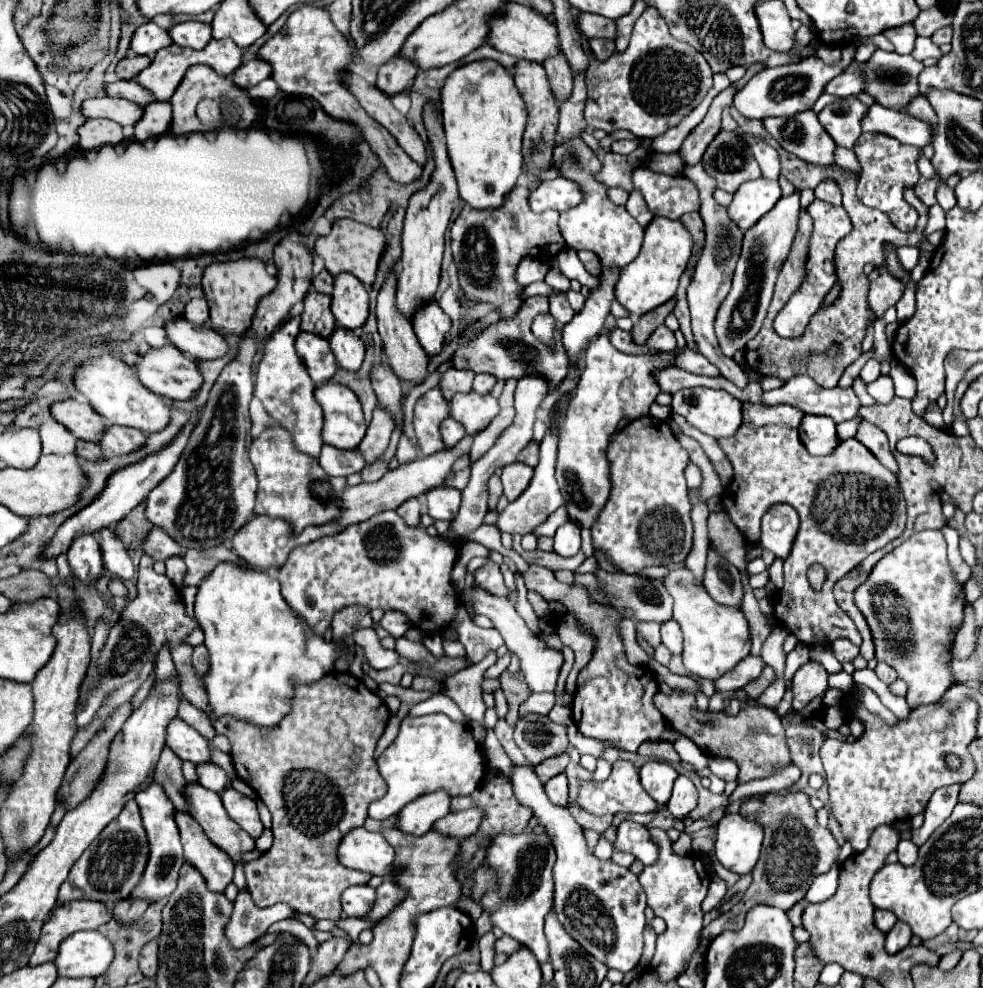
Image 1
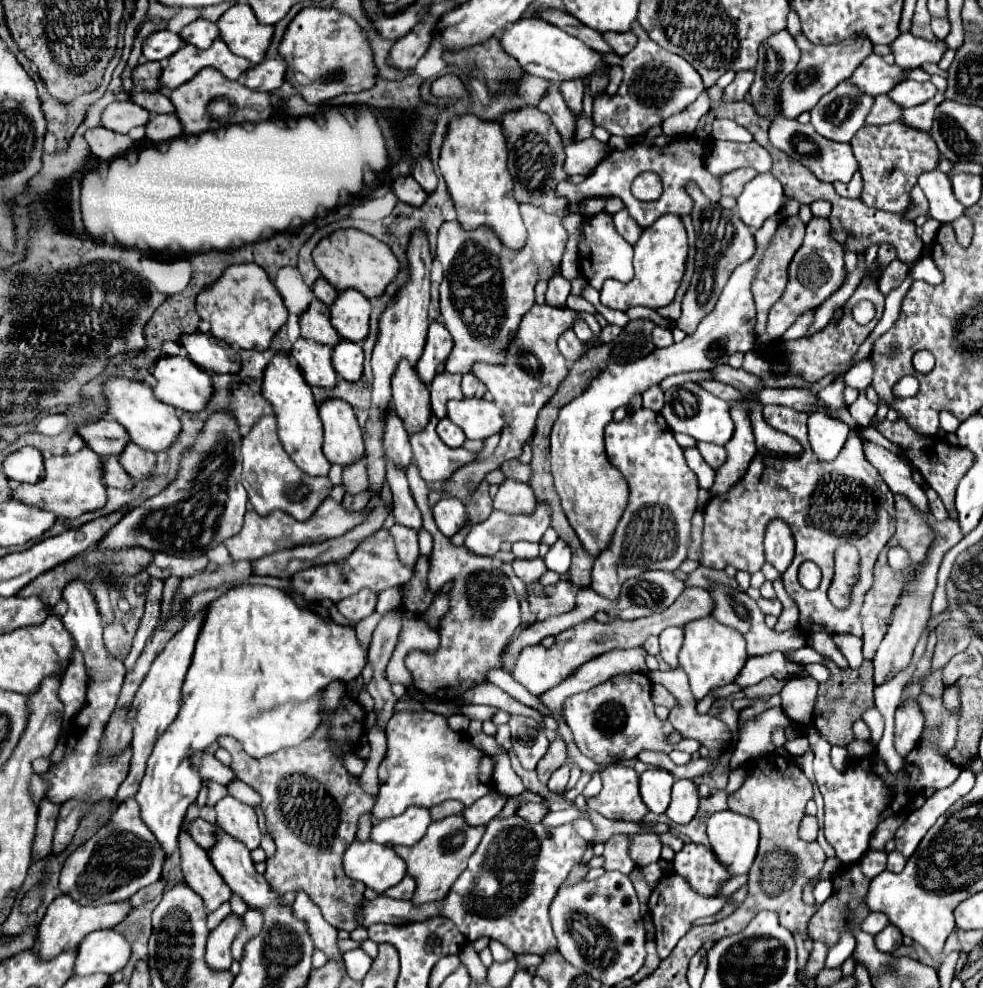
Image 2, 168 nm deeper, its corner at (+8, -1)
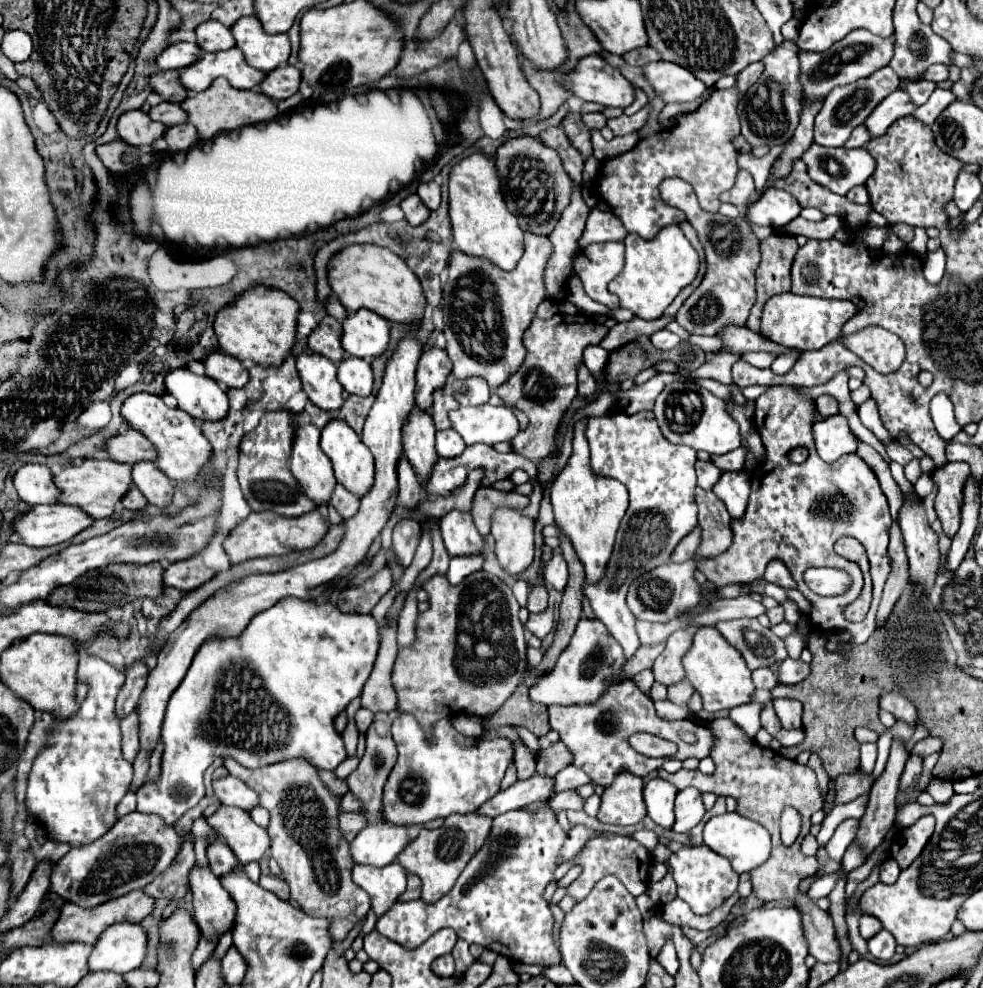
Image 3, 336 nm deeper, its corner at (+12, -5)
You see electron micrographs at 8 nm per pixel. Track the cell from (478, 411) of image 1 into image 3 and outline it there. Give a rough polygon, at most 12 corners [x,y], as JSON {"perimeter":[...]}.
{"perimeter":[[468,406],[450,414],[472,444],[510,442],[518,420],[506,406]]}

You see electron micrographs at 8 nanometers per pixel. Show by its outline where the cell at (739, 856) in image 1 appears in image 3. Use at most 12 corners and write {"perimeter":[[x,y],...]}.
{"perimeter":[[736,812],[704,826],[704,844],[742,874],[770,856],[770,834]]}

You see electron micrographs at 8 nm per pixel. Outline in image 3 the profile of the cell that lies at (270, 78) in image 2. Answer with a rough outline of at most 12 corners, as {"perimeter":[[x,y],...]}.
{"perimeter":[[284,64],[268,74],[260,90],[272,100],[298,92],[302,72]]}

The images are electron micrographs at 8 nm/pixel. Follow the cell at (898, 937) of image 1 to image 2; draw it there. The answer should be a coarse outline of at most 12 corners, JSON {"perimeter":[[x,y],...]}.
{"perimeter":[[888,924],[876,938],[880,952],[902,946],[902,932]]}

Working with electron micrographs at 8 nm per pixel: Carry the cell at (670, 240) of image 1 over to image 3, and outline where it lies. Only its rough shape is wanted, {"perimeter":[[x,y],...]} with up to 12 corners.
{"perimeter":[[680,226],[624,238],[610,282],[622,308],[656,320],[698,276]]}

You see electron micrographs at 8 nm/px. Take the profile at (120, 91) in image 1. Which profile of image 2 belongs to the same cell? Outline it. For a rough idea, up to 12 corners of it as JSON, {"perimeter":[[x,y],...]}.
{"perimeter":[[130,92],[130,100],[150,114],[170,114],[164,92]]}

